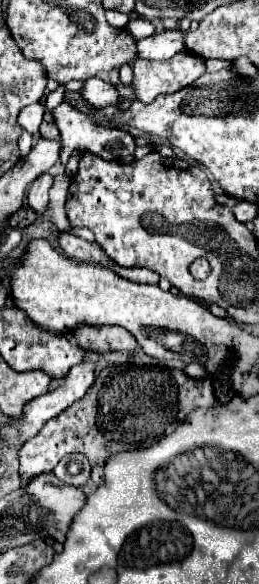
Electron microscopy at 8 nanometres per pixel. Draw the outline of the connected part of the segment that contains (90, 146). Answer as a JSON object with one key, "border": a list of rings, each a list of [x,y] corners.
{"border":[[[59,104],[55,110],[53,110],[53,118],[55,118],[55,124],[61,132],[61,142],[63,142],[63,148],[61,148],[61,156],[59,156],[59,162],[63,166],[67,166],[69,158],[71,158],[71,152],[75,150],[81,150],[81,152],[91,152],[95,156],[103,156],[103,160],[109,160],[109,162],[119,162],[119,164],[131,164],[135,160],[135,138],[127,132],[127,130],[121,130],[121,128],[109,128],[109,126],[101,126],[101,124],[95,124],[91,120],[91,116],[83,114],[79,108],[75,106],[69,106],[69,104]]]}

